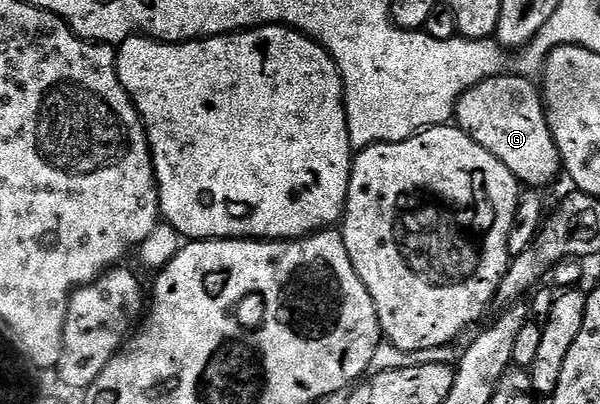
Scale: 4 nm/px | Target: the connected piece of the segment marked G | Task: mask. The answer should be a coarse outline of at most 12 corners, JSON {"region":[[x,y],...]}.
{"region":[[503,74],[458,99],[456,124],[542,190],[563,171],[533,79]]}

